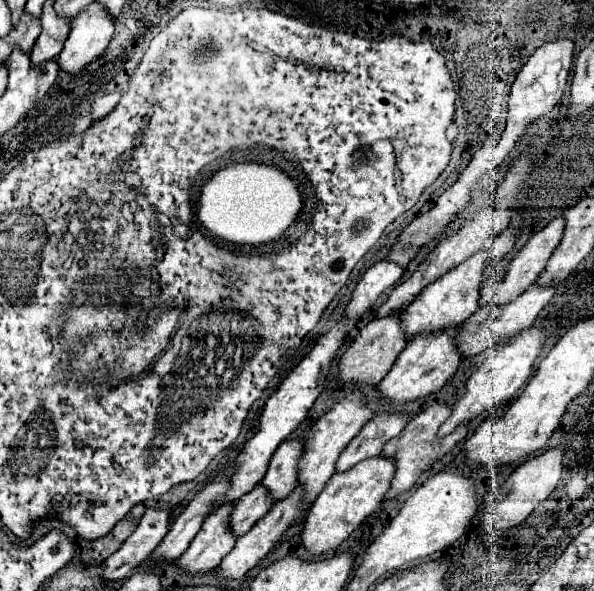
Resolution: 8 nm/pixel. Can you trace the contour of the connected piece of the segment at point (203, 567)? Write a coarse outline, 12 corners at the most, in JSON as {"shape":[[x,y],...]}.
{"shape":[[232,504],[202,524],[178,566],[204,574],[236,546]]}

